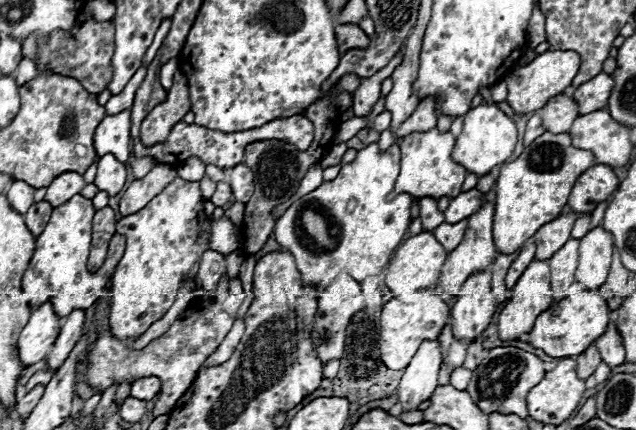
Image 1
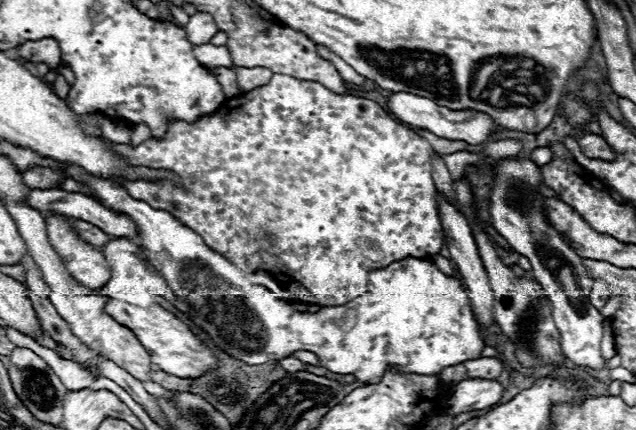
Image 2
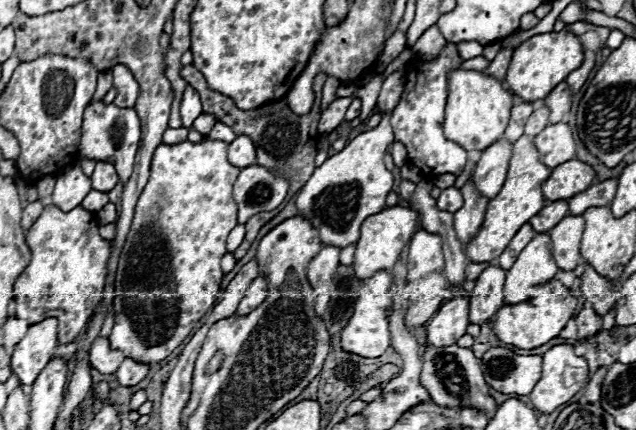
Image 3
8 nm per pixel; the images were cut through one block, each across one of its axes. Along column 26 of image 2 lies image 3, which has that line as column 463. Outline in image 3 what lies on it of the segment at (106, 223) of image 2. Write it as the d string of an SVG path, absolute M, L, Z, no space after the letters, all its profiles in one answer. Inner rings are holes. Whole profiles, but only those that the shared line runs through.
M454 186L442 190L442 194L440 194L440 198L438 198L438 208L440 208L440 210L456 212L456 210L460 210L462 204L464 204L462 192L460 192L460 188L454 188Z

